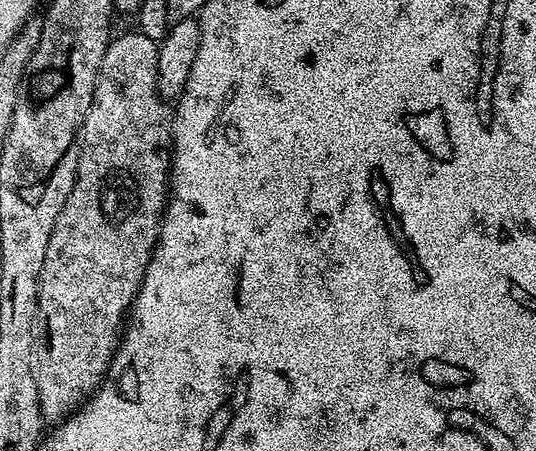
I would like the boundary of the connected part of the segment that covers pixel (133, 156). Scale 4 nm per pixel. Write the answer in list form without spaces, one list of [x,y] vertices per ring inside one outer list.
[[[141,32],[123,33],[112,36],[107,42],[107,50],[101,59],[101,67],[97,71],[97,83],[93,91],[93,103],[85,115],[83,125],[79,129],[77,142],[77,160],[75,163],[75,182],[73,191],[69,191],[69,199],[65,199],[65,207],[61,207],[61,215],[57,215],[57,223],[53,223],[53,231],[49,235],[49,247],[45,247],[45,263],[39,276],[39,316],[35,334],[35,378],[37,379],[37,399],[41,407],[44,422],[62,423],[94,394],[103,384],[107,368],[119,348],[121,334],[125,329],[131,306],[135,304],[135,296],[143,282],[145,271],[149,267],[149,259],[153,255],[155,245],[159,242],[159,225],[163,221],[163,210],[167,207],[169,182],[171,179],[171,138],[173,136],[173,109],[164,98],[159,96],[157,87],[157,55],[159,46]]]

